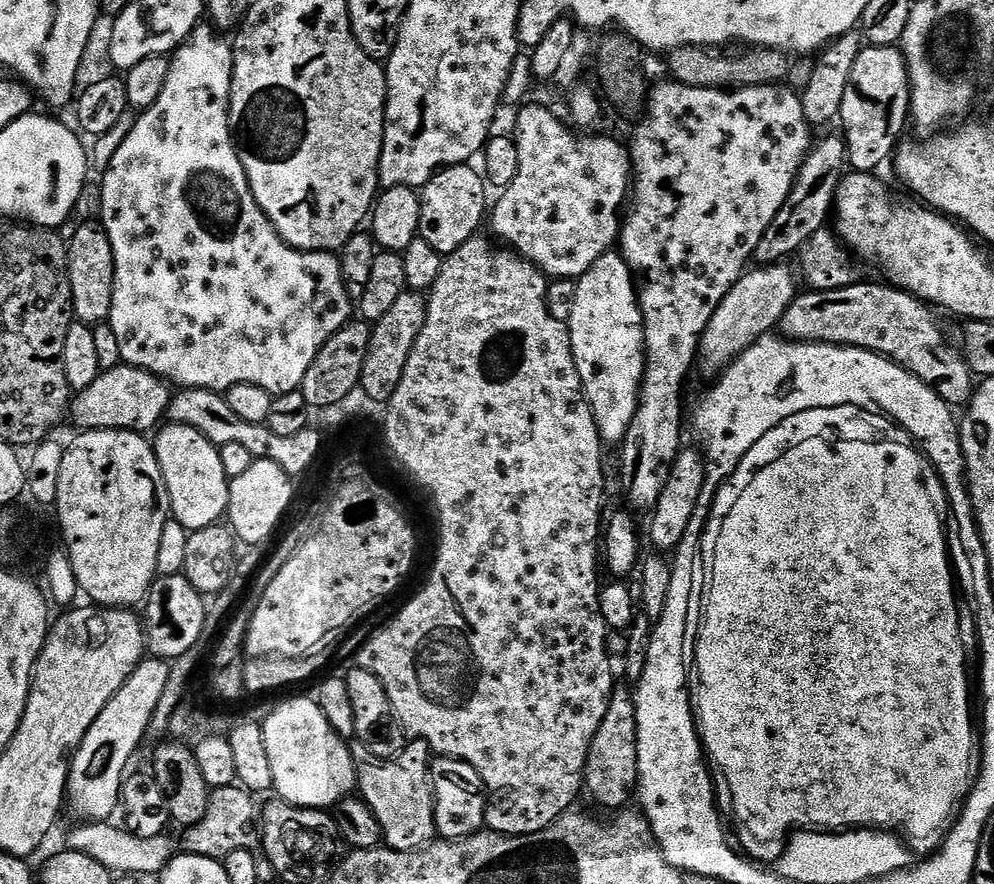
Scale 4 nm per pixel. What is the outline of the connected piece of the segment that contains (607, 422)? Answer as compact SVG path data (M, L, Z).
M619 251L606 253L575 281L572 313L566 316L571 334L575 368L583 382L584 395L595 415L601 439L623 441L640 395L644 379L644 326L640 314L638 288L628 261Z

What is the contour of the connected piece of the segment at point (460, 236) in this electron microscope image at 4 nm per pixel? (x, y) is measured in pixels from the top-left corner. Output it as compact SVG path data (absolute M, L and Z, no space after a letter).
M462 163L440 169L435 176L429 178L428 183L424 185L420 192L419 239L425 240L436 252L441 254L456 252L464 243L477 235L477 233L481 231L480 219L482 219L483 216L485 219L486 216L486 204L484 208L485 181L482 179L479 171L476 173L474 169L468 167L472 166L469 166L467 163Z

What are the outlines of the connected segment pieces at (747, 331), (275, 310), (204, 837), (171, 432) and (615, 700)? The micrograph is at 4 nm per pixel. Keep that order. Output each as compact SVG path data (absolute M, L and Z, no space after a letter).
M779 262L756 266L745 271L738 282L734 282L726 298L722 298L718 310L714 310L703 336L700 337L699 367L701 364L706 371L719 373L761 336L769 335L777 327L782 314L798 295L796 276L786 265L788 264Z
M204 22L193 29L191 36L176 49L168 65L166 86L162 86L162 94L158 94L158 102L135 117L136 125L125 134L124 141L117 146L104 172L104 181L100 184L100 216L104 219L102 227L114 250L114 286L107 323L111 324L114 338L118 340L121 361L134 368L153 372L161 380L168 381L169 385L181 389L205 388L224 394L236 384L249 384L262 386L262 390L275 398L299 389L318 350L322 350L326 341L349 323L351 316L348 315L354 312L354 304L340 269L339 255L331 252L303 252L300 248L290 247L276 233L276 228L256 204L228 126L234 48L219 35L223 36L211 23Z
M243 786L211 789L204 817L197 824L183 829L183 851L223 861L224 857L232 851L255 849L260 843L260 829L258 827L258 808L256 812L254 800L253 793Z
M165 423L155 436L156 461L164 479L166 504L171 515L190 534L219 525L228 508L230 483L226 470L222 470L219 447L185 424Z
M617 685L609 697L608 708L603 716L598 734L592 740L584 767L585 789L600 804L612 810L623 809L639 776L637 774L637 722L635 699L628 691Z

